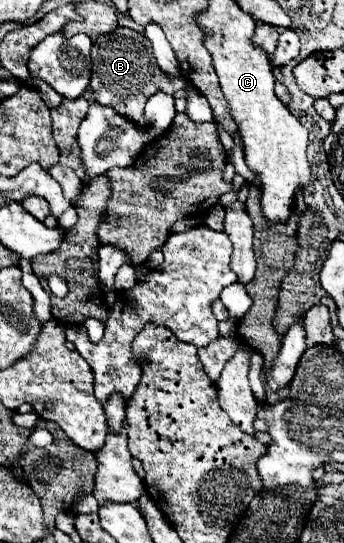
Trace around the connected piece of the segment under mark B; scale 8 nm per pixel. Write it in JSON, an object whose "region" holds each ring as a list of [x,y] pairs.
{"region":[[[115,28],[113,32],[99,36],[93,42],[91,58],[93,58],[93,70],[91,70],[91,82],[89,82],[91,98],[101,106],[113,106],[117,114],[133,120],[139,128],[149,126],[149,122],[143,116],[143,108],[149,96],[157,92],[173,94],[175,90],[181,90],[187,86],[187,80],[183,80],[181,76],[175,78],[165,74],[155,62],[151,42],[143,34],[129,28]]]}

